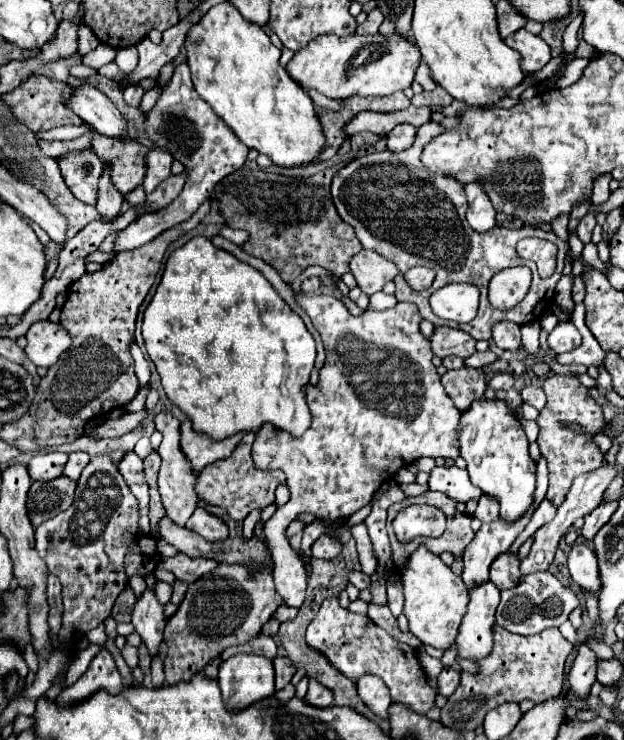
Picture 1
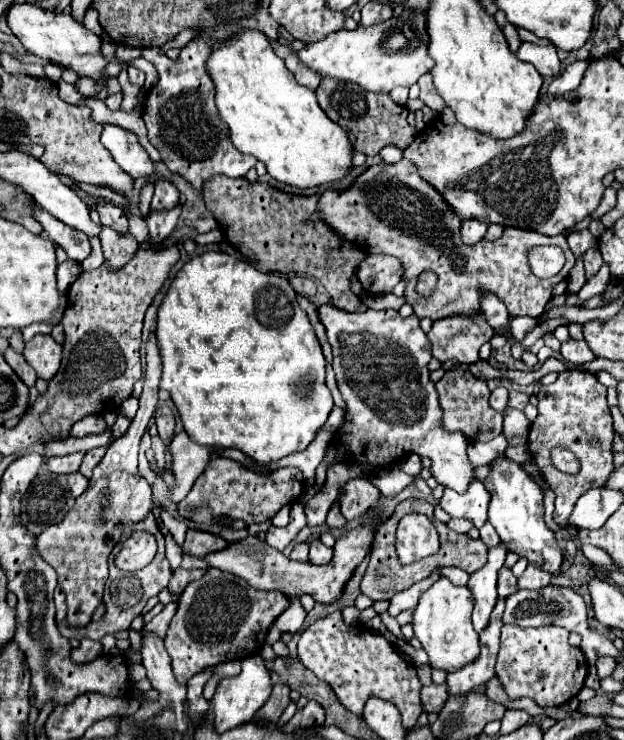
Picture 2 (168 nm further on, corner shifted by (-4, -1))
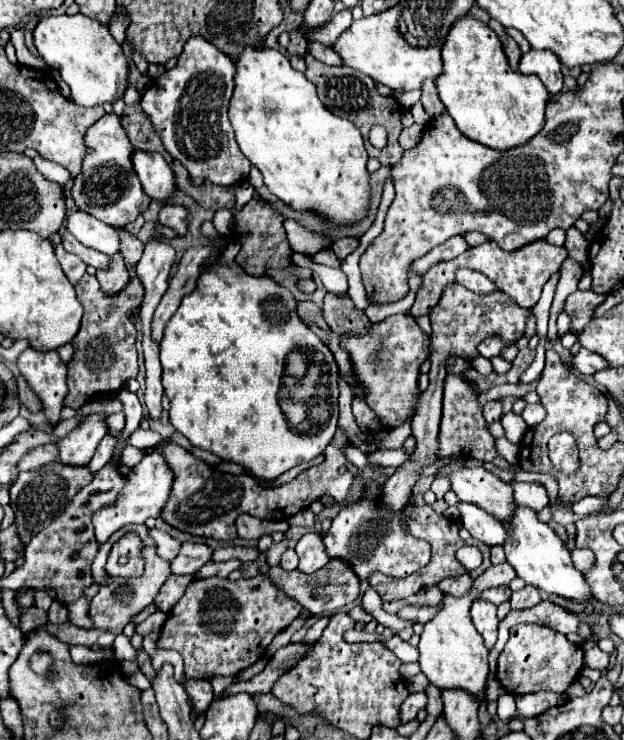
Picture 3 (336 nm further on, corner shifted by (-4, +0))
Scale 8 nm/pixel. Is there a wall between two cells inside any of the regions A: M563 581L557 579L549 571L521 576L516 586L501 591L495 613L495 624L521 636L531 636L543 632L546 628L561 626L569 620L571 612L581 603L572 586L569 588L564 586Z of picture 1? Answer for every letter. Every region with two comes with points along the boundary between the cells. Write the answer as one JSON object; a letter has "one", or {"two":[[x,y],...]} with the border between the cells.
{"A":"one"}

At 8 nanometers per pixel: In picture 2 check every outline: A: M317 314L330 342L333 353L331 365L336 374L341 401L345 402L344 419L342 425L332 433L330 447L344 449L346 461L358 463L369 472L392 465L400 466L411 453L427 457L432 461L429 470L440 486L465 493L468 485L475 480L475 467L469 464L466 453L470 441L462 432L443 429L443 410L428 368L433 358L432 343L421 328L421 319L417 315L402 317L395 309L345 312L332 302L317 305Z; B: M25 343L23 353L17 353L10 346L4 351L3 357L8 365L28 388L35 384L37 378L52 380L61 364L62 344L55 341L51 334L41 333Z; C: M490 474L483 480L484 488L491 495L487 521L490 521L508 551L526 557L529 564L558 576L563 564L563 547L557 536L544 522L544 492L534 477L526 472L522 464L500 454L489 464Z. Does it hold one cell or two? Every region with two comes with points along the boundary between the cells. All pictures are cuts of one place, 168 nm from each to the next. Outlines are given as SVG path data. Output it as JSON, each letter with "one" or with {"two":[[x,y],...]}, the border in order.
{"A":"one","B":{"two":[[23,353],[24,359],[33,368],[37,377]]},"C":"one"}

